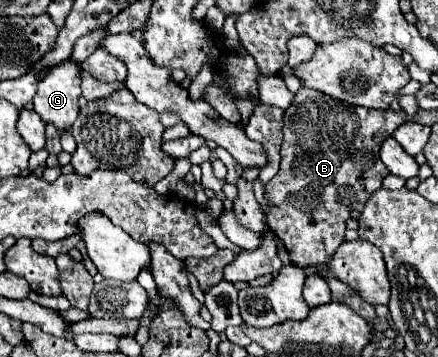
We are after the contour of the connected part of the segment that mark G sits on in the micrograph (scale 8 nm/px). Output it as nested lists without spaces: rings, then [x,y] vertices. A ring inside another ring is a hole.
[[[71,60],[53,66],[39,82],[33,98],[35,112],[41,116],[41,120],[45,124],[53,124],[61,132],[69,130],[79,114],[79,72],[81,68]]]

